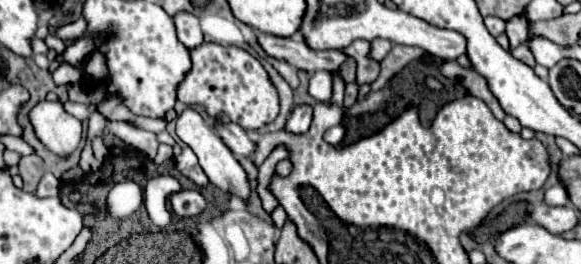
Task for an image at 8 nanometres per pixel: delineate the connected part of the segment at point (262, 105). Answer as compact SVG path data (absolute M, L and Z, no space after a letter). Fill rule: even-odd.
M205 42L191 50L193 68L179 84L177 98L187 106L203 106L211 118L225 114L231 122L245 130L259 130L273 122L279 114L279 94L263 64L247 50L237 46L219 46Z

